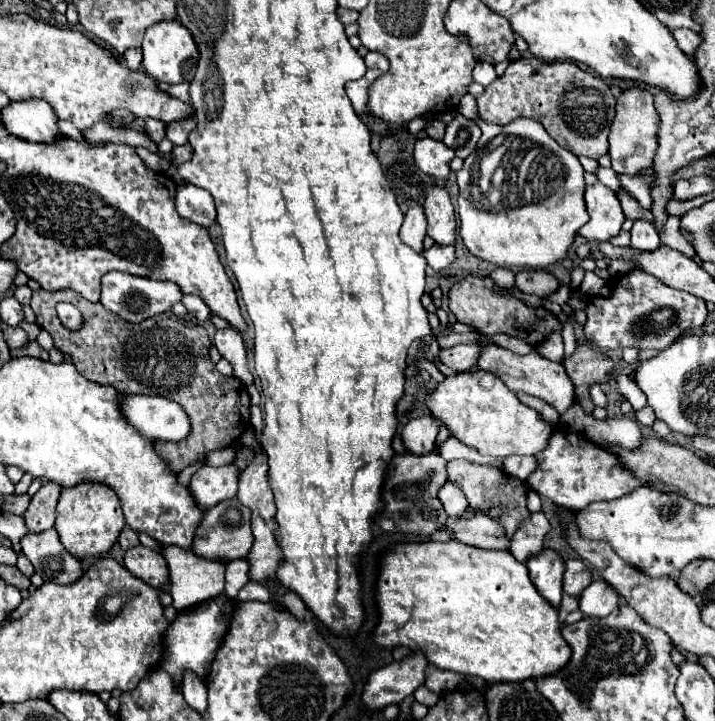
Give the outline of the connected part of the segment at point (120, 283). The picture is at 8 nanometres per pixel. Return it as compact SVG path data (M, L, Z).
M107 272L103 276L101 284L103 284L101 304L107 310L113 310L121 318L125 318L127 322L143 322L151 316L171 312L173 304L181 302L181 298L183 298L183 292L175 282L157 282L157 280L133 276L127 272Z

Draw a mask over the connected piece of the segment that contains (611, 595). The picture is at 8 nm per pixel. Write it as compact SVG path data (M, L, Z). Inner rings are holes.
M605 580L591 582L591 586L585 592L581 592L581 596L579 596L579 608L585 616L605 618L617 606L619 606L619 594Z

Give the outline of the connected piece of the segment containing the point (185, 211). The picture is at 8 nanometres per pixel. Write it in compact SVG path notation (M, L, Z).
M179 184L177 212L203 228L209 228L217 218L211 194L193 184Z

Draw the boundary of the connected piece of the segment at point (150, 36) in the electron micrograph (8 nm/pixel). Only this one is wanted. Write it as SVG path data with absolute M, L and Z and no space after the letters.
M173 20L173 22L161 22L161 24L153 24L149 26L149 30L145 32L143 38L143 66L145 72L165 84L179 84L179 82L191 82L195 68L197 68L197 58L199 58L199 50L193 42L193 36L189 36L189 32L185 30L185 26L181 26L181 22Z

